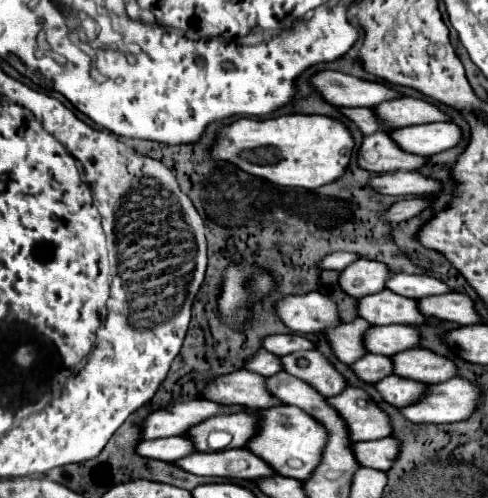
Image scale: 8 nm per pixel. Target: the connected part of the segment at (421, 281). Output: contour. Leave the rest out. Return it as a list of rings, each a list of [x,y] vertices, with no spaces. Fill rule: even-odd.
[[[392,274],[386,280],[386,288],[392,290],[394,294],[402,294],[402,292],[426,292],[426,294],[402,294],[406,298],[424,298],[424,296],[432,296],[432,294],[446,294],[450,292],[450,288],[426,274]]]

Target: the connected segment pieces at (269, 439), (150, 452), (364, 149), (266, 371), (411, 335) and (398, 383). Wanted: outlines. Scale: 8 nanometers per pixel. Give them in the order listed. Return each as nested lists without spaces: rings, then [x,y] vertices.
[[[270,406],[266,410],[254,410],[246,408],[246,414],[254,414],[260,418],[260,434],[250,438],[250,442],[244,446],[252,454],[258,454],[272,470],[286,478],[306,480],[314,468],[320,464],[322,448],[328,440],[328,434],[322,424],[318,424],[312,416],[308,416],[304,410],[298,410],[296,406]]]
[[[170,436],[170,438],[158,438],[158,440],[140,440],[136,444],[136,454],[142,458],[152,460],[164,460],[174,462],[178,458],[184,458],[194,452],[194,446],[184,436]]]
[[[384,132],[364,136],[358,148],[358,166],[376,174],[394,172],[394,170],[414,172],[420,166],[424,166],[424,162],[426,158],[416,154],[406,154],[404,150],[400,150],[392,142],[392,138]]]
[[[256,350],[254,356],[246,360],[244,368],[250,370],[250,372],[256,372],[260,376],[270,376],[270,374],[276,374],[276,372],[282,370],[280,358],[270,354],[270,352],[266,352],[266,350]]]
[[[392,324],[392,326],[372,326],[364,334],[364,346],[370,354],[394,356],[402,350],[416,348],[420,342],[420,334],[414,326]]]
[[[390,374],[390,376],[382,378],[380,382],[376,382],[374,388],[380,392],[382,400],[386,400],[392,406],[402,408],[402,406],[408,406],[410,402],[418,400],[424,394],[426,384],[420,384],[420,382],[406,380],[406,378]]]

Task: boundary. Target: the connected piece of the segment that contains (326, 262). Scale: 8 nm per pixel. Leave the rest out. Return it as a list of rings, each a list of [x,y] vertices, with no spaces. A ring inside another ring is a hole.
[[[334,252],[328,254],[326,258],[322,258],[322,262],[318,264],[320,270],[344,270],[348,264],[352,264],[354,260],[358,260],[356,254],[348,254],[348,252]]]

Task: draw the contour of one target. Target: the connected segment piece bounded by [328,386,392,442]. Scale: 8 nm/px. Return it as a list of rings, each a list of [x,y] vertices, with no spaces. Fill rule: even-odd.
[[[348,386],[346,390],[342,390],[342,394],[328,398],[328,402],[346,422],[346,430],[350,432],[352,442],[390,436],[392,428],[388,416],[368,398],[364,390]]]

